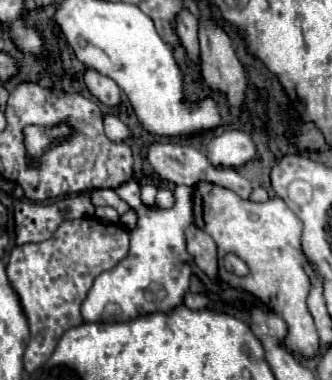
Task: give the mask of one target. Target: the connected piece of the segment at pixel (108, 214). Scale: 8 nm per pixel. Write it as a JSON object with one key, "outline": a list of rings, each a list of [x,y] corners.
{"outline":[[[96,207],[96,217],[106,221],[106,223],[118,223],[120,221],[120,215],[112,207]]]}

